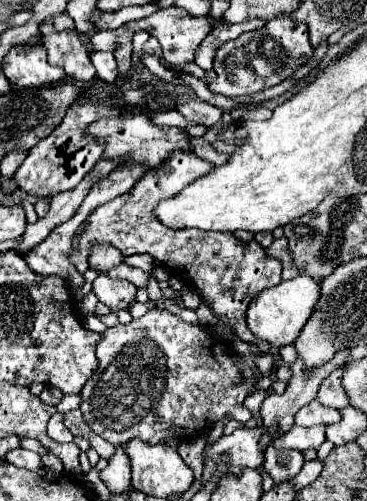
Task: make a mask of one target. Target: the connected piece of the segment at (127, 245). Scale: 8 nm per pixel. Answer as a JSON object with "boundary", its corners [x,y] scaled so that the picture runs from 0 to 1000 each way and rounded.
{"boundary":[[[493,299],[466,303],[466,311],[444,319],[444,327],[422,331],[346,387],[270,411],[243,431],[226,463],[215,467],[215,483],[188,503],[188,519],[226,547],[237,539],[237,519],[253,491],[308,491],[335,511],[406,507],[433,531],[455,535],[460,543],[477,539],[477,547],[493,559],[520,563],[548,583],[548,591],[569,599],[575,615],[597,631],[624,639],[646,675],[687,685],[692,671],[670,645],[678,603],[711,579],[755,571],[766,563],[766,523],[728,511],[722,499],[695,479],[662,487],[635,467],[608,467],[608,463],[466,459],[444,451],[433,439],[411,435],[406,427],[433,399],[488,387],[493,375],[520,367],[531,355],[542,355],[537,343],[564,347],[575,343],[575,335],[580,327],[548,319],[531,303],[493,303]]]}

